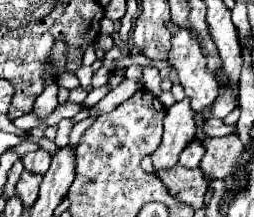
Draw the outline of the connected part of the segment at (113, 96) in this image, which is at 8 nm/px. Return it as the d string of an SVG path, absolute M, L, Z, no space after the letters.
M123 79L115 89L111 89L95 107L91 107L91 115L95 113L109 113L113 111L119 103L123 103L125 99L129 99L135 91L139 91L141 85L131 81L131 79Z

